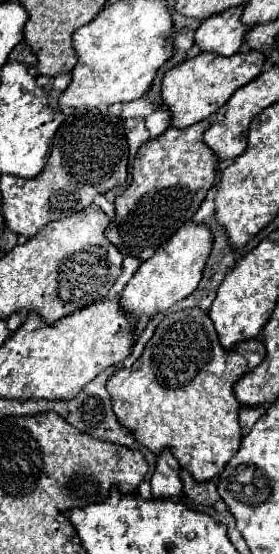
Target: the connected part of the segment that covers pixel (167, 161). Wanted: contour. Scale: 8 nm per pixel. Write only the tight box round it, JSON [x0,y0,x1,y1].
[106,120,216,262]

